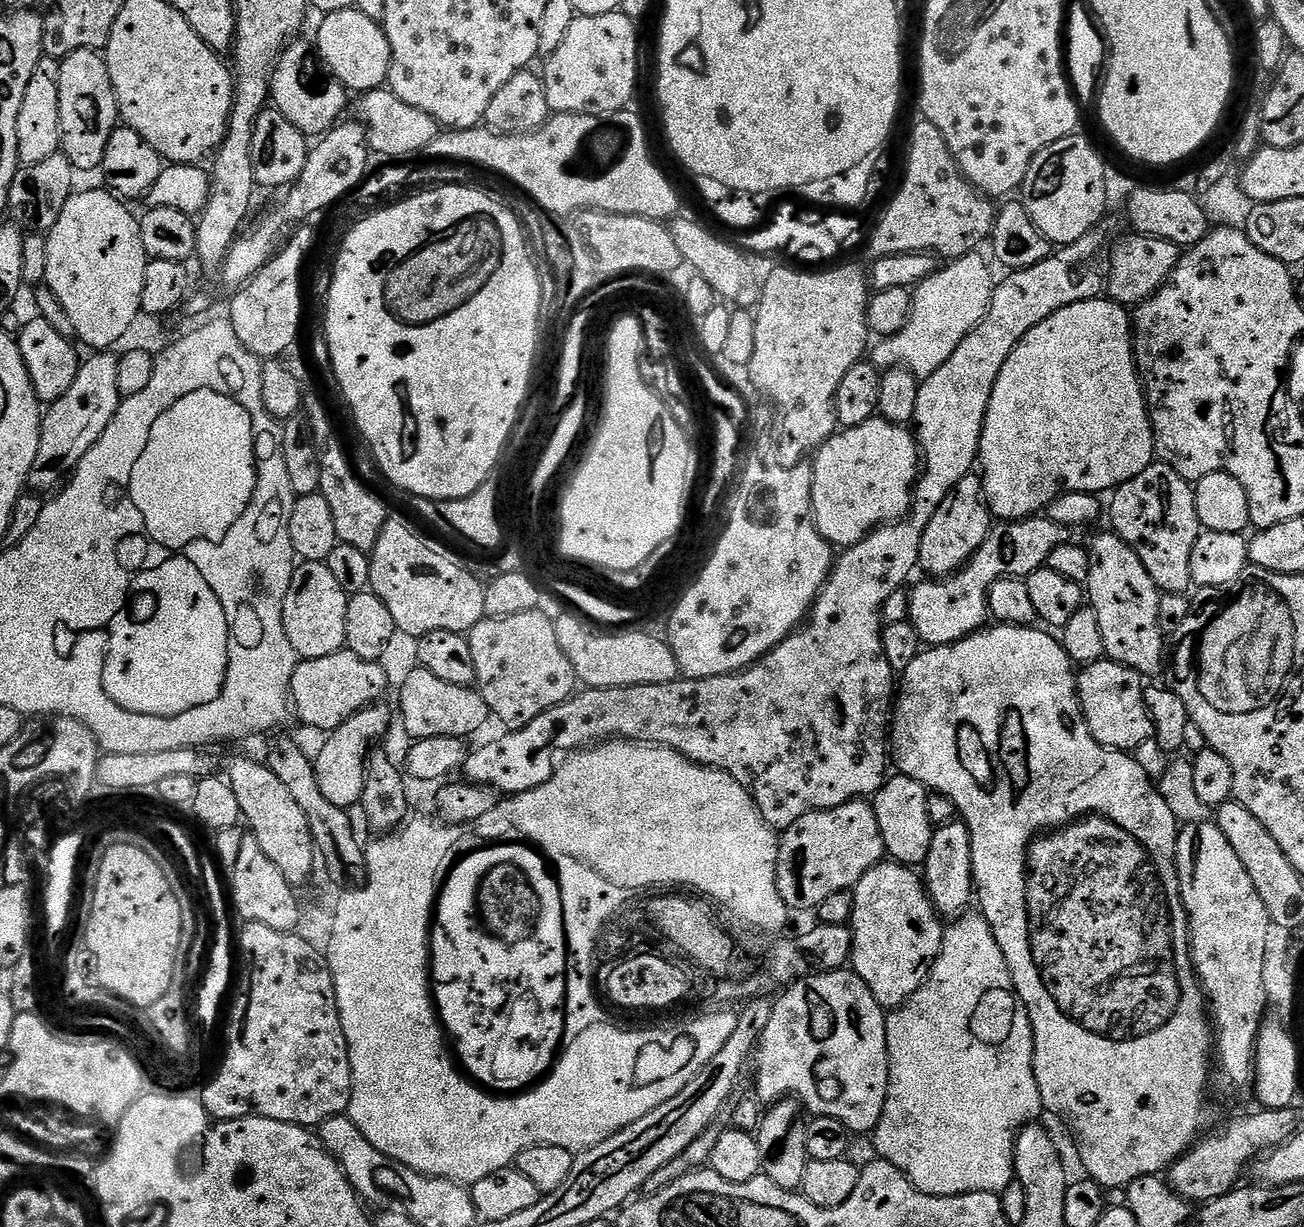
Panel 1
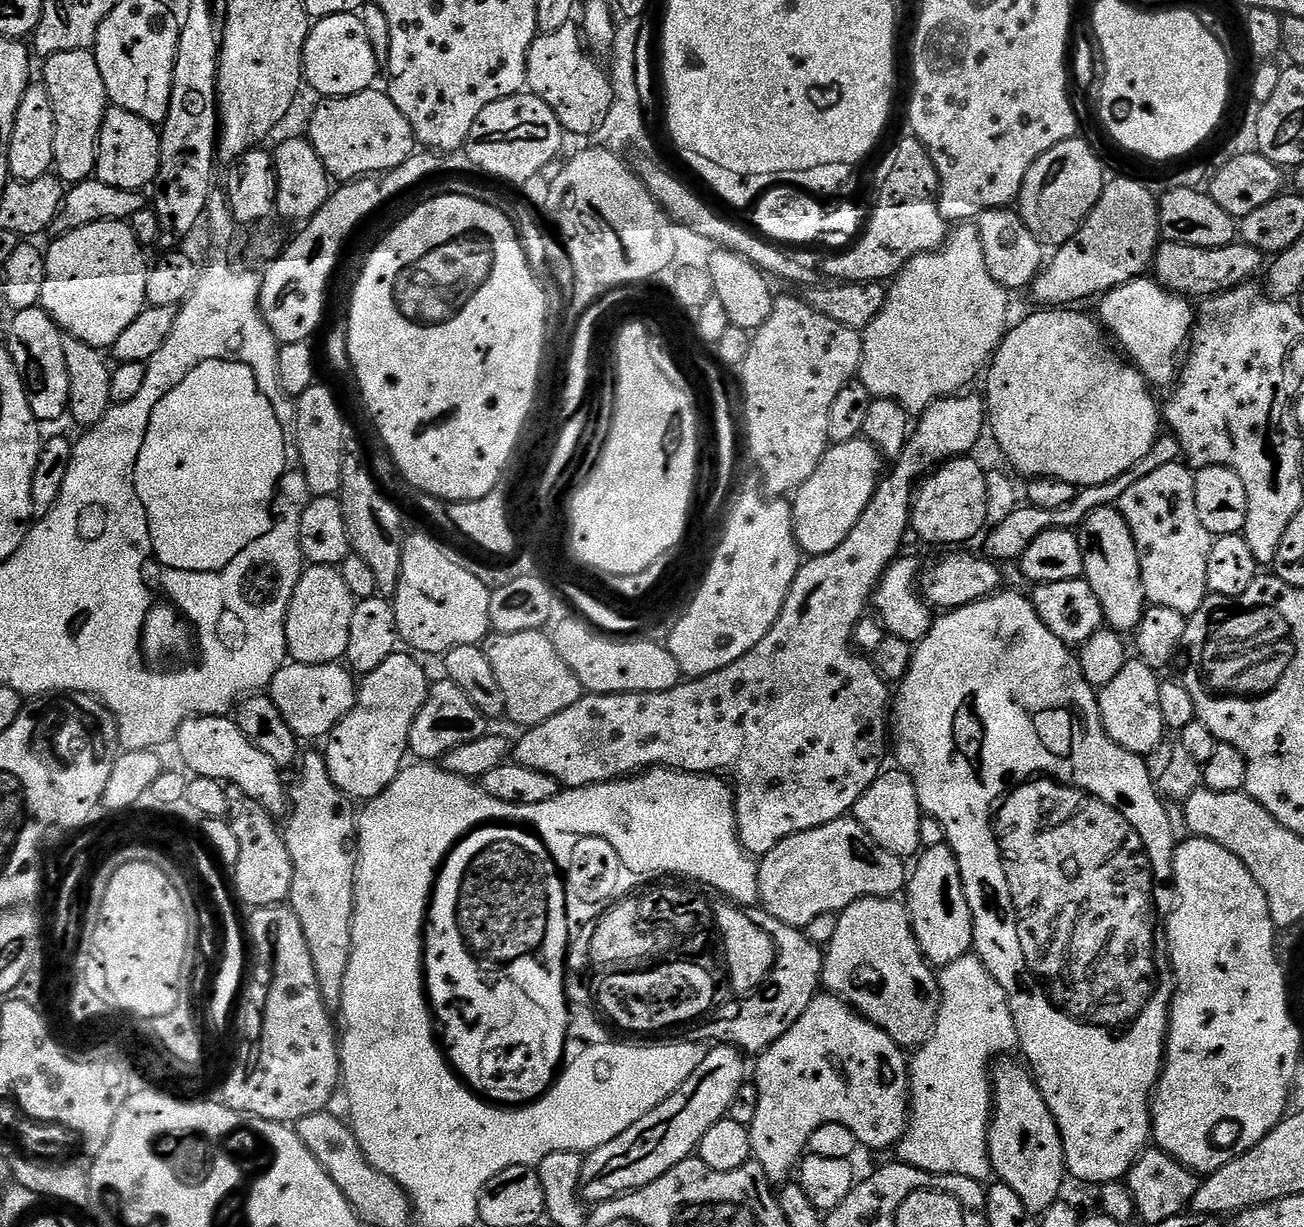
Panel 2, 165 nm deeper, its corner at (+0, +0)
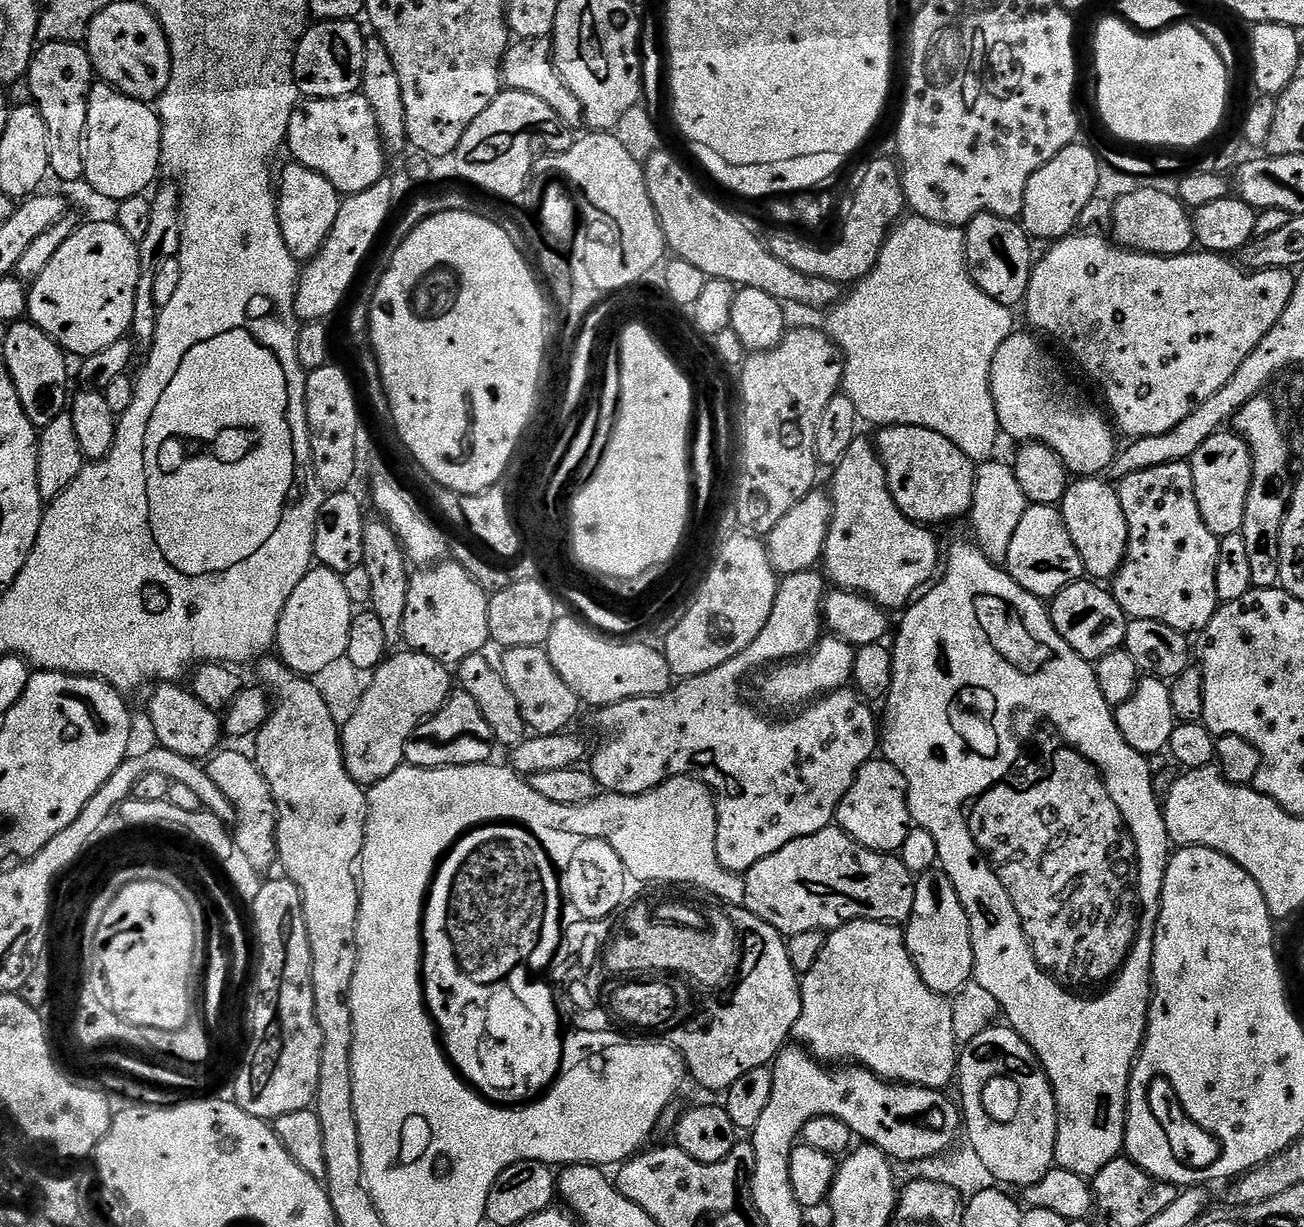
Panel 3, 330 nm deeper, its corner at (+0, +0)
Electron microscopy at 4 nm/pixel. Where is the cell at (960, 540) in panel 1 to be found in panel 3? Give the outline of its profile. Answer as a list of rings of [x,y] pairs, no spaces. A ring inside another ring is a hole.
[[[894,426],[893,428],[880,428],[874,436],[880,461],[884,464],[884,473],[888,479],[888,489],[902,514],[917,524],[937,526],[947,520],[956,520],[959,516],[967,517],[974,502],[974,490],[977,465],[950,438],[942,438],[934,430],[926,430],[922,426]]]

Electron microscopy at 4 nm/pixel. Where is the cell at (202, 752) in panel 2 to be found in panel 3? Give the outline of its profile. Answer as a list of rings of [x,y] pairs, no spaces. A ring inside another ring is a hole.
[[[160,682],[151,689],[153,692],[148,700],[148,716],[152,719],[155,743],[191,760],[203,761],[221,747],[222,720],[213,709],[198,702],[198,698],[191,690],[180,687],[184,686],[176,682]]]

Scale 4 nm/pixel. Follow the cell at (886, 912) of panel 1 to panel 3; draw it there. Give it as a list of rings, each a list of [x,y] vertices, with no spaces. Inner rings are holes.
[[[851,920],[840,928],[833,928],[827,933],[822,954],[818,954],[818,962],[810,971],[803,973],[800,982],[802,994],[802,1014],[796,1023],[794,1040],[797,1045],[803,1046],[821,1062],[855,1062],[861,1068],[868,1068],[875,1076],[890,1080],[897,1084],[916,1084],[920,1088],[947,1089],[947,1084],[953,1083],[958,1072],[958,1041],[954,1034],[954,1014],[952,1000],[947,995],[940,995],[930,988],[920,977],[920,972],[912,961],[908,952],[903,927],[889,924],[883,920]]]

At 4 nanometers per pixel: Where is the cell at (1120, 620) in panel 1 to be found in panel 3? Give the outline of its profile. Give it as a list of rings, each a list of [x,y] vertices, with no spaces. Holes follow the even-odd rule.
[[[1104,478],[1073,479],[1069,483],[1064,499],[1058,505],[1066,522],[1066,530],[1070,530],[1074,546],[1078,546],[1084,571],[1096,582],[1108,582],[1115,577],[1126,558],[1128,549],[1128,523],[1126,514],[1122,510],[1120,493],[1107,479],[1105,480]]]

